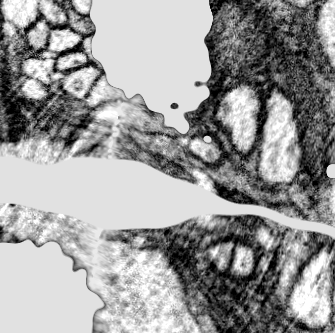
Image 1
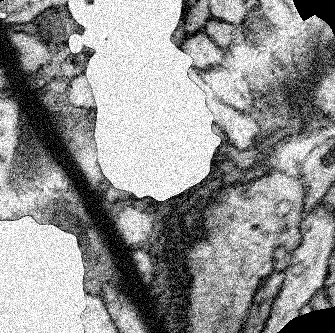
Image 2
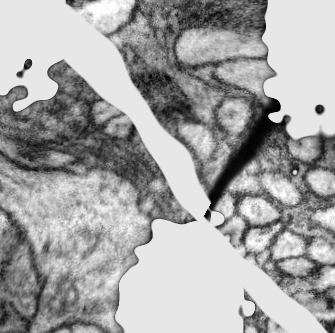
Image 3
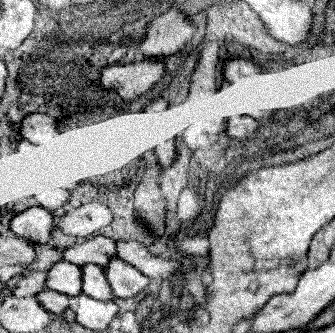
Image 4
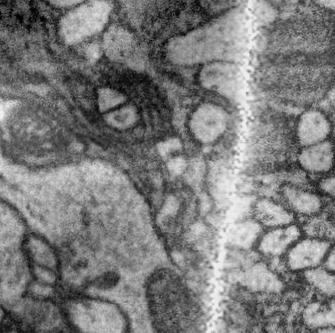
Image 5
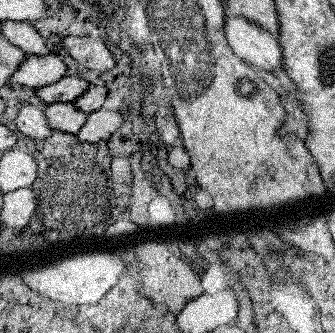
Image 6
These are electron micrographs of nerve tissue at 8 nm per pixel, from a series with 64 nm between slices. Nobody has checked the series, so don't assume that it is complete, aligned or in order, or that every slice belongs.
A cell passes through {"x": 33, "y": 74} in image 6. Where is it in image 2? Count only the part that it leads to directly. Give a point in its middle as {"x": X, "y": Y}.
{"x": 200, "y": 49}

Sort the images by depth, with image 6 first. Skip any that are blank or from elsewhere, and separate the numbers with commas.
6, 5, 3, 1, 4, 2

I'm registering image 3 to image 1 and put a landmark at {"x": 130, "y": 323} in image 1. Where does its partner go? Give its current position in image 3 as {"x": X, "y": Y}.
{"x": 55, "y": 229}

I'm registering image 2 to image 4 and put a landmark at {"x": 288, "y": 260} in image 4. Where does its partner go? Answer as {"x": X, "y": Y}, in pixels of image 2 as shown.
{"x": 271, "y": 248}

